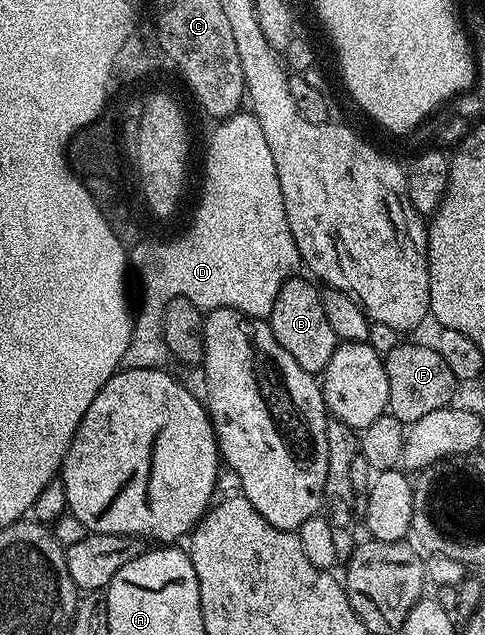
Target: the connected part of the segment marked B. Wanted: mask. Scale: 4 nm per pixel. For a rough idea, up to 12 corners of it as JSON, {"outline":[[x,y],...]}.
{"outline":[[285,280],[266,321],[304,371],[320,376],[338,339],[321,287]]}

